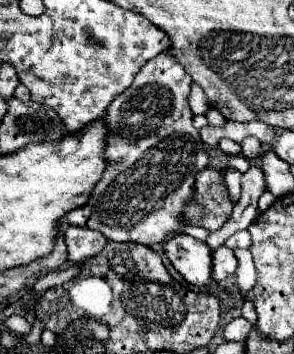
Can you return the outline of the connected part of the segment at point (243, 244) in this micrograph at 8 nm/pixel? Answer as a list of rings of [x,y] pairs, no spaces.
[[[237,232],[237,234],[233,234],[231,238],[227,238],[227,246],[229,248],[249,248],[249,242],[251,242],[251,236],[249,236],[249,232]]]

